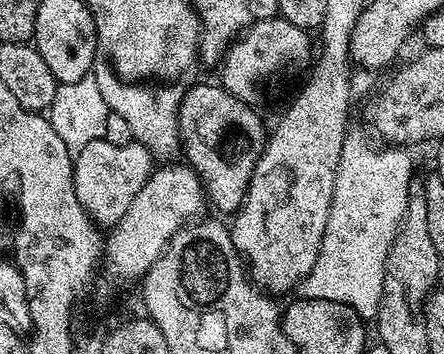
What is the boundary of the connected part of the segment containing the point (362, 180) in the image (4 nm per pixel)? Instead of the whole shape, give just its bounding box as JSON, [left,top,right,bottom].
[299,130,415,322]

